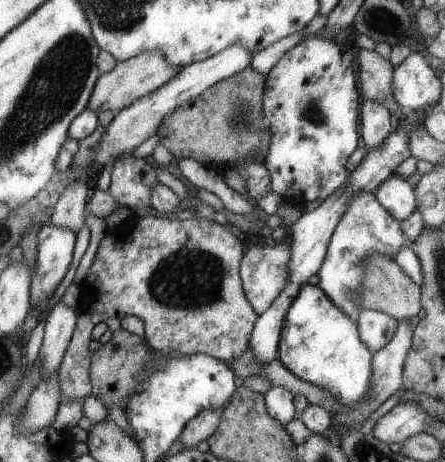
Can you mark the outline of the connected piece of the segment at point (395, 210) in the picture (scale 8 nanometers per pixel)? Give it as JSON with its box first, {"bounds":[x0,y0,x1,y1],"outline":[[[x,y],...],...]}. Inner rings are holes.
{"bounds":[374,174,418,222],"outline":[[[396,174],[381,184],[374,194],[398,222],[406,220],[418,204],[415,186],[412,186],[406,178]]]}

